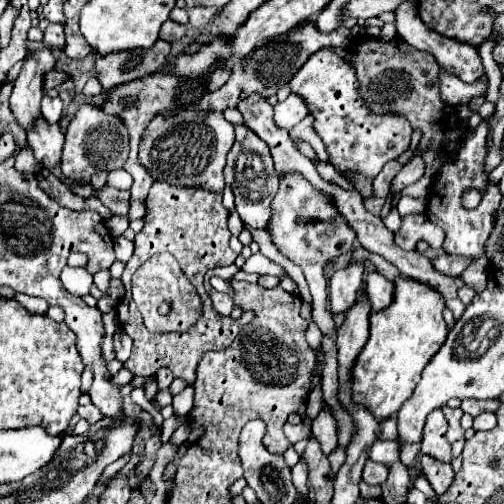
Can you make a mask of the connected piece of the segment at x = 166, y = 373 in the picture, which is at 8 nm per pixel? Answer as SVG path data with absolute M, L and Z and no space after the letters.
M161 368L156 374L156 381L159 390L168 389L172 381L175 379L174 375L168 368Z

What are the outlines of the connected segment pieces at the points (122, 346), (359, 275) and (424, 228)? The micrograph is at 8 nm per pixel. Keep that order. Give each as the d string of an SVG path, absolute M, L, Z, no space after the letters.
M118 331L113 337L116 359L125 363L132 352L133 340L123 331Z
M354 263L346 269L332 273L328 281L328 299L332 303L334 313L346 313L356 303L362 279L364 279L364 263Z
M426 215L402 217L402 227L396 233L396 245L402 249L416 249L418 241L428 241L432 249L442 249L444 231L436 227Z

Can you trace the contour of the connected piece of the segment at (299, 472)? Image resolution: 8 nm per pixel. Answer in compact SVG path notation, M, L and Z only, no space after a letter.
M300 459L294 467L292 467L292 483L296 485L296 489L298 489L298 493L306 493L306 497L312 497L310 493L310 487L308 487L308 473L306 473L306 463L304 463L304 459Z

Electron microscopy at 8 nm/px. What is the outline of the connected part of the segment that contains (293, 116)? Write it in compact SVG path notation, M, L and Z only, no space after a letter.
M290 93L286 101L280 101L274 105L274 121L278 127L290 131L294 125L298 125L308 115L308 105L304 97L298 93Z

